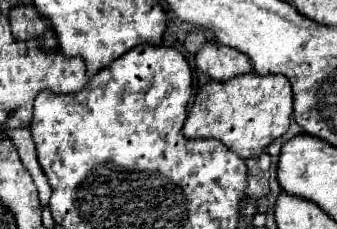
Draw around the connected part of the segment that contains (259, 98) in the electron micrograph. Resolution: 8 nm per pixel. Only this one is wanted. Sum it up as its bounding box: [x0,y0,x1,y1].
[184,73,292,159]

